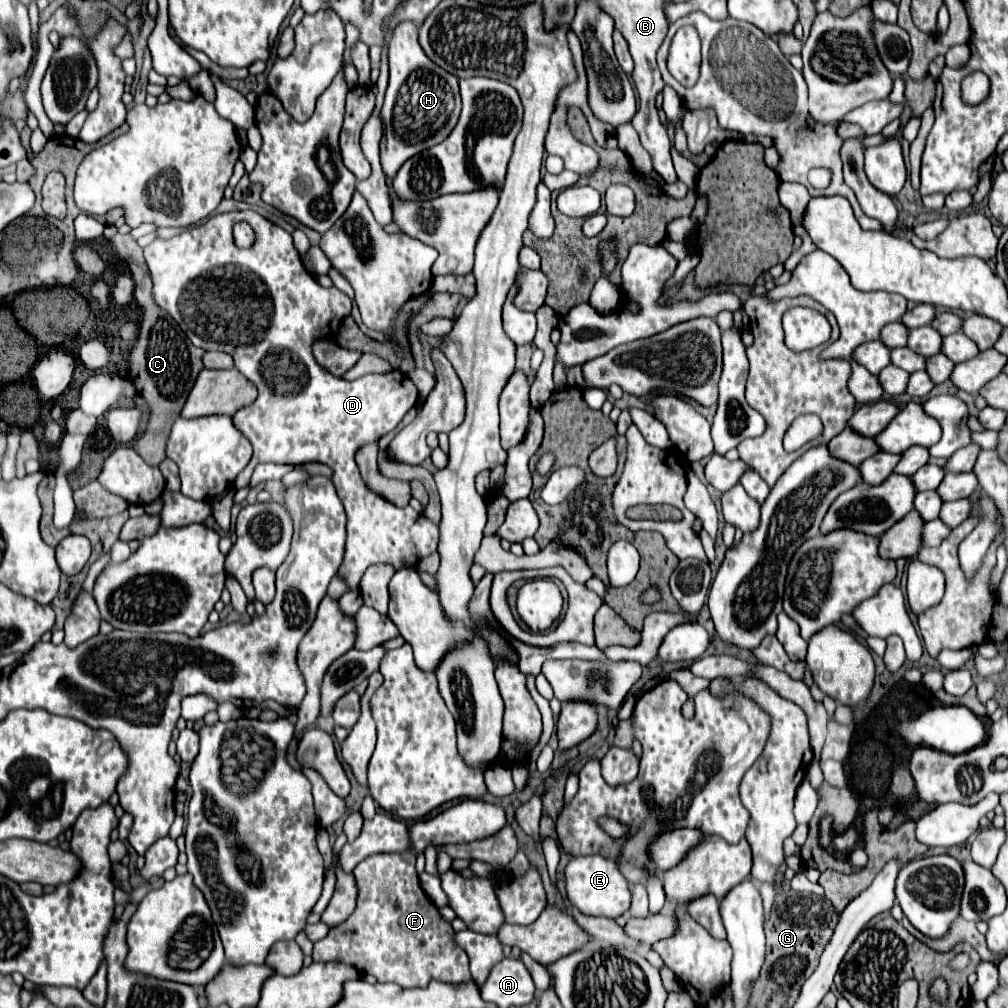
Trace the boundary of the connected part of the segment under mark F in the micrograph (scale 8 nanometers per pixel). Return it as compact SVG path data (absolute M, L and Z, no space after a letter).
M412 852L364 858L354 868L360 890L358 906L346 922L334 926L320 942L314 942L314 962L344 962L360 974L372 974L378 982L394 982L402 988L424 988L430 980L468 982L468 956L454 944L450 922L442 920L438 908L420 888L414 862L416 854Z

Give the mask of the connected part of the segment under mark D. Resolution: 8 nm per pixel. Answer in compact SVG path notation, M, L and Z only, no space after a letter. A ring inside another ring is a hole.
M252 210L216 214L198 228L190 228L176 238L156 240L146 246L146 266L152 276L152 300L176 320L190 342L202 350L220 350L230 354L234 358L234 368L258 388L258 398L254 404L238 410L232 416L234 426L250 440L254 448L252 460L234 480L236 488L244 488L250 482L252 470L258 462L292 466L322 462L330 466L332 482L348 516L346 554L338 570L338 576L346 582L348 590L358 590L360 578L370 564L386 562L396 570L402 570L436 552L436 522L412 508L396 508L386 498L370 490L360 478L354 462L354 454L362 444L374 442L398 426L404 414L416 404L418 390L412 380L398 370L388 374L366 374L348 382L324 372L324 368L314 360L312 344L318 338L328 336L328 332L338 332L344 318L350 316L352 302L338 288L322 288L314 276L306 272L300 254L292 244L292 236L286 230ZM240 220L252 224L256 232L256 244L252 248L236 248L232 240L232 226Z

